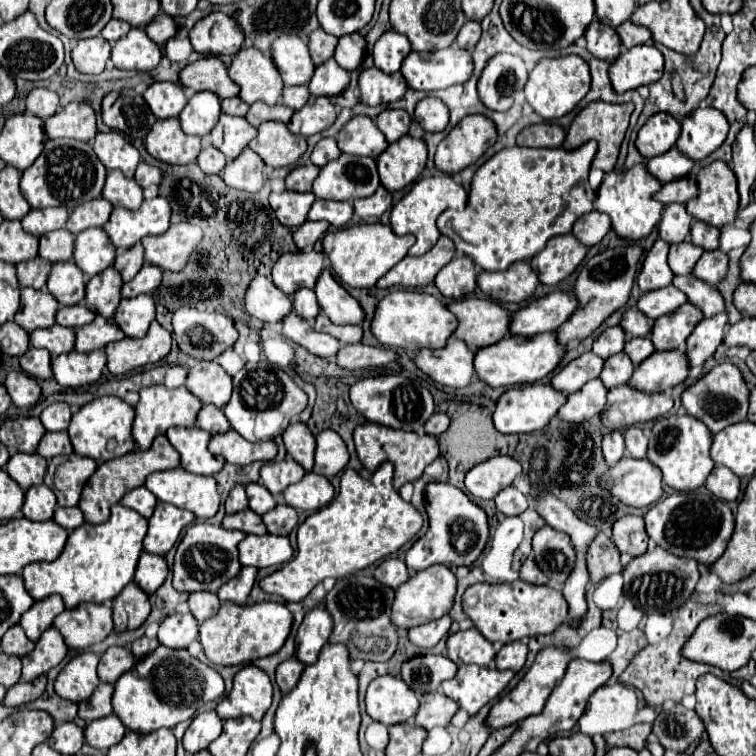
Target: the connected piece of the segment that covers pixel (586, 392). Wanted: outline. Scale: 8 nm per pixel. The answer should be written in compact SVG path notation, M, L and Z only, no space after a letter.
M600 378L588 380L578 392L570 394L566 404L558 410L558 418L566 422L584 422L592 416L600 414L606 406L606 392L608 388L602 384Z

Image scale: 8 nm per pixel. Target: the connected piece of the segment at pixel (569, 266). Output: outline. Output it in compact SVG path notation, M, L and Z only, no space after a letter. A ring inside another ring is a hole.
M572 234L554 236L548 240L544 250L532 258L532 268L536 270L542 284L554 286L576 270L586 252L588 248L580 244L580 240L576 240Z

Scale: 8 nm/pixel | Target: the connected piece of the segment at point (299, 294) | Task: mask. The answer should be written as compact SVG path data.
M300 288L296 290L292 296L292 308L298 316L306 318L306 320L314 320L318 314L318 300L314 296L314 290L308 288Z

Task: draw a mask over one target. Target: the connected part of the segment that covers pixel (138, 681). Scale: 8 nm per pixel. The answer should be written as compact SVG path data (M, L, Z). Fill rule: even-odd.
M158 646L118 678L114 684L112 706L126 730L148 734L158 728L174 728L178 722L192 718L200 706L218 700L222 694L224 680L216 670L190 656L186 650Z

